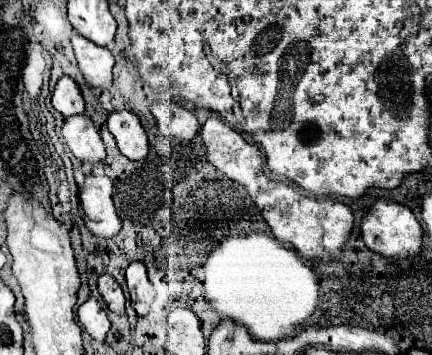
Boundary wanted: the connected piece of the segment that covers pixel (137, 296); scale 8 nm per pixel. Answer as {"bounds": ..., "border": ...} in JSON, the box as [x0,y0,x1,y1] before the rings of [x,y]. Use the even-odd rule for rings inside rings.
{"bounds":[126,261,156,317],"border":[[[138,261],[130,263],[130,267],[126,269],[126,281],[128,281],[134,311],[138,313],[138,317],[148,315],[150,305],[156,297],[156,291],[154,291],[154,285],[150,283],[150,279],[146,275],[146,267]]]}

